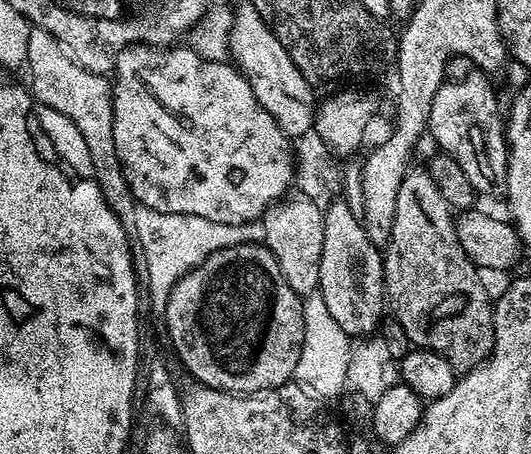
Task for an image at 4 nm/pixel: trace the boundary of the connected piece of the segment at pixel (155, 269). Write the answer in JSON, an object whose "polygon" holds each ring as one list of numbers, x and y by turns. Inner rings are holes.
{"polygon":[[144,207,141,212,137,213,136,223,138,226,133,235,137,240,138,250,139,247,143,250,143,263,147,266,147,279,153,286,160,287,160,292,163,293,170,291,171,286,181,277,185,277,197,264,204,263,213,253,242,243,263,243,265,237,265,229,262,222,259,221,229,225,221,221,209,221,205,217,193,217,181,213,161,213,157,209,149,209,148,207]]}

